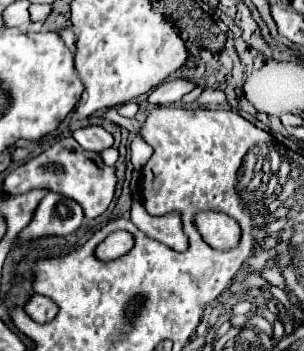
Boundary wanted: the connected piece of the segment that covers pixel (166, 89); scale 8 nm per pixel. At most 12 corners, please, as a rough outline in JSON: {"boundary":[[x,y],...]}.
{"boundary":[[190,80],[162,82],[148,102],[168,106],[196,88]]}

